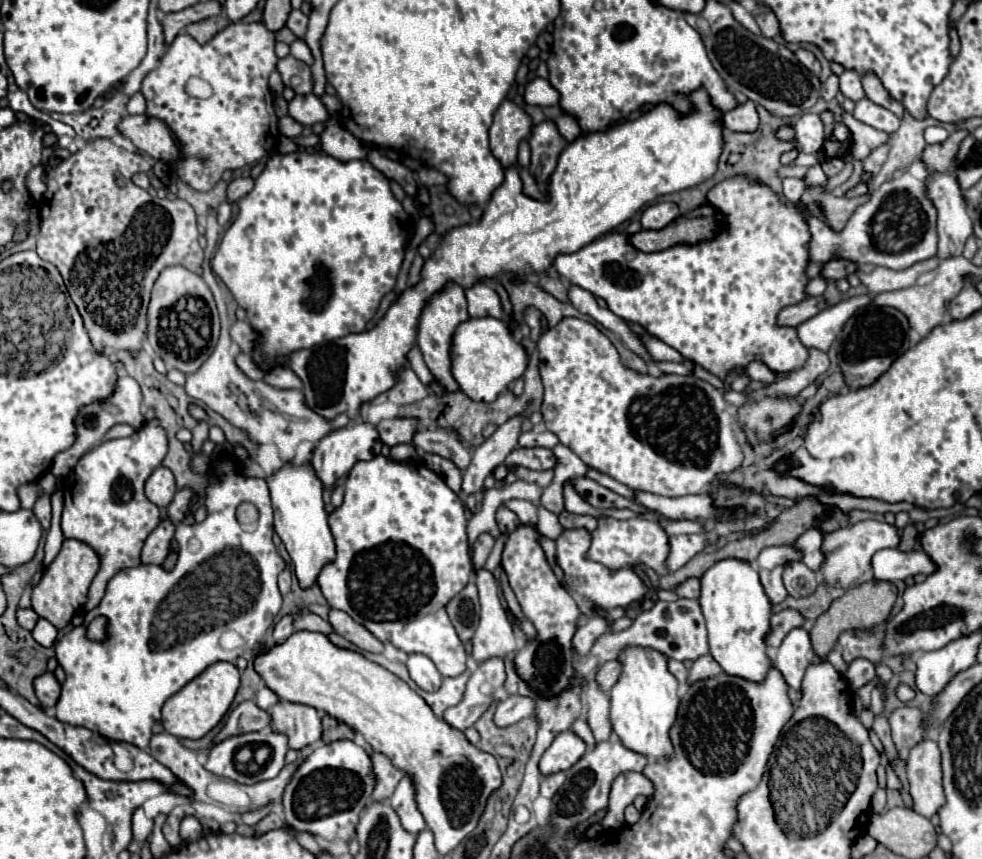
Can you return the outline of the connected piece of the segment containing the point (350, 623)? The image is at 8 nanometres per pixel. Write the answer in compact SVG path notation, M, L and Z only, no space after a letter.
M330 610L330 624L334 626L334 630L344 636L348 642L352 642L356 648L366 650L366 652L382 652L384 644L374 638L374 634L370 634L362 624L354 622L346 612L342 610Z

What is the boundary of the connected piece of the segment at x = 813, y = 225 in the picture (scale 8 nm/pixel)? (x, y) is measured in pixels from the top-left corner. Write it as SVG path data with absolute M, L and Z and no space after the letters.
M916 158L908 170L896 174L892 180L874 190L870 194L870 200L852 214L846 228L840 232L834 232L826 224L820 224L818 218L810 218L810 262L824 264L830 262L830 258L846 258L854 264L868 262L892 270L904 270L916 262L936 256L936 208L926 198L926 178L926 166L922 166L922 160Z

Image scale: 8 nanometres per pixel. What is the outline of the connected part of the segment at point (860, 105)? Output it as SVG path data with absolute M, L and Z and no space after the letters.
M862 98L856 102L856 108L854 108L854 118L876 128L876 130L882 130L882 132L896 132L898 126L900 126L900 118L896 118L894 114L890 114L890 110L870 102L868 98Z

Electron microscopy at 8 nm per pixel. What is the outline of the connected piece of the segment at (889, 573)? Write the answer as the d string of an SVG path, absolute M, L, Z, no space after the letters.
M880 550L872 558L872 568L874 568L874 578L876 580L906 580L908 576L916 574L934 574L938 566L934 566L932 558L926 552L902 552L902 550Z

